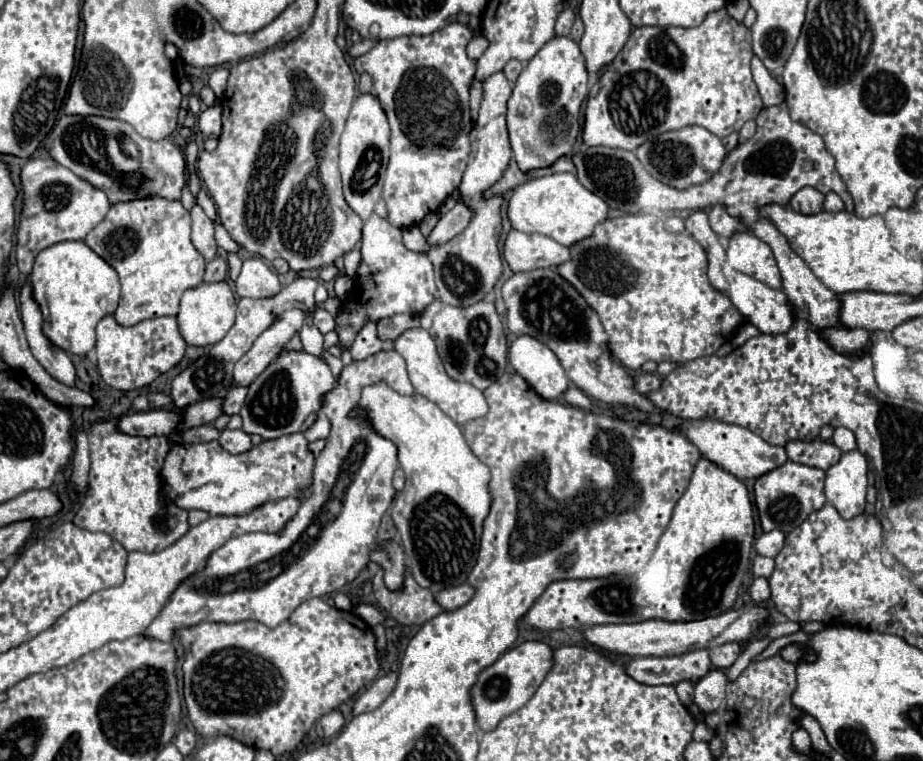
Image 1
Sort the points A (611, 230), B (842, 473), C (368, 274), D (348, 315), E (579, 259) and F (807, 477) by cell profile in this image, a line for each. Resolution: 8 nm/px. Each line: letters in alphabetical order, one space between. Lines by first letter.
A E
B
C D
F

